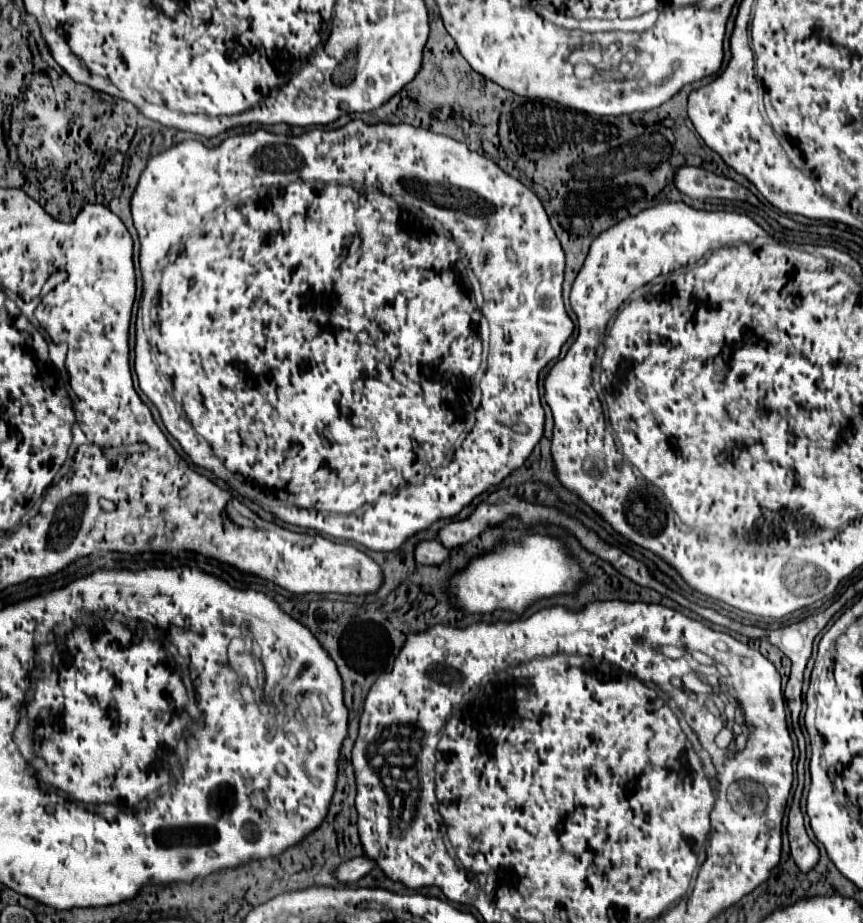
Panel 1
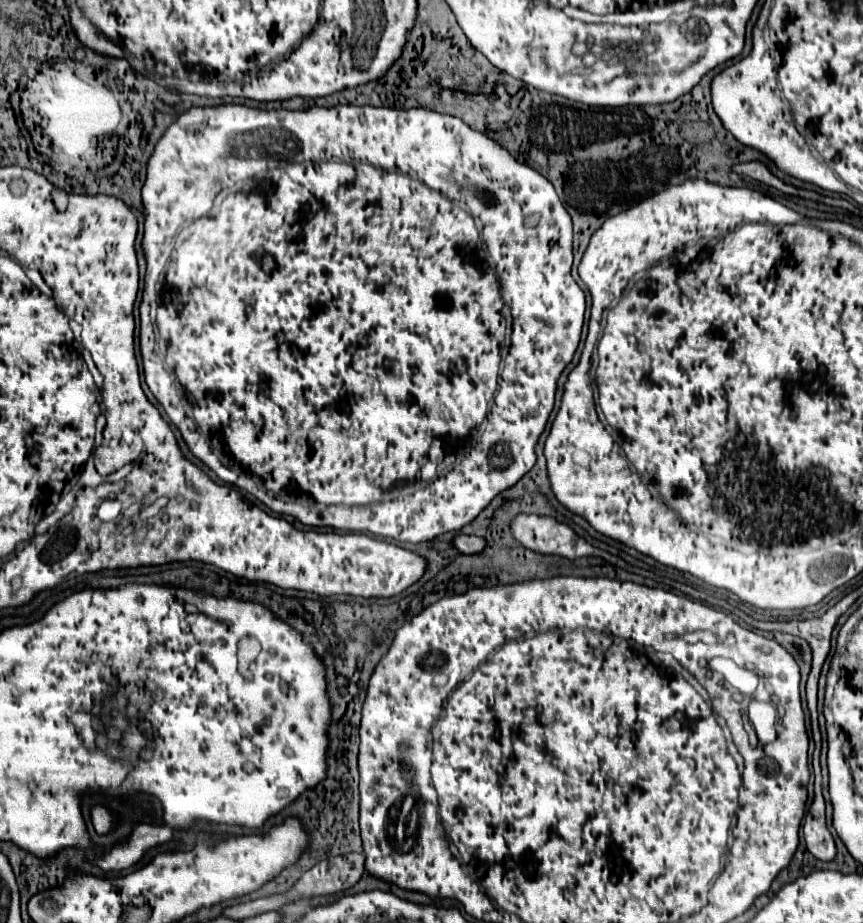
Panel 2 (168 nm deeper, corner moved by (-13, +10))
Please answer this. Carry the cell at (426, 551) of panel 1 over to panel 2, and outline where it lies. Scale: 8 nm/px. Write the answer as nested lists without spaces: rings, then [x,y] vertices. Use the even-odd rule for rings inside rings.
[[[460,534],[460,536],[454,540],[454,546],[456,546],[462,554],[480,554],[480,552],[486,548],[486,538]]]

